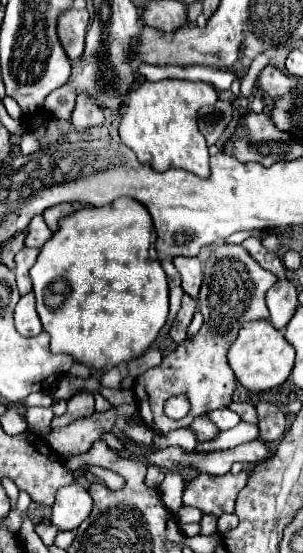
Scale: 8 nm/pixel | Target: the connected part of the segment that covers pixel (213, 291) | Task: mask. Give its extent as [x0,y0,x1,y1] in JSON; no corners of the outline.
[134,244,276,434]

